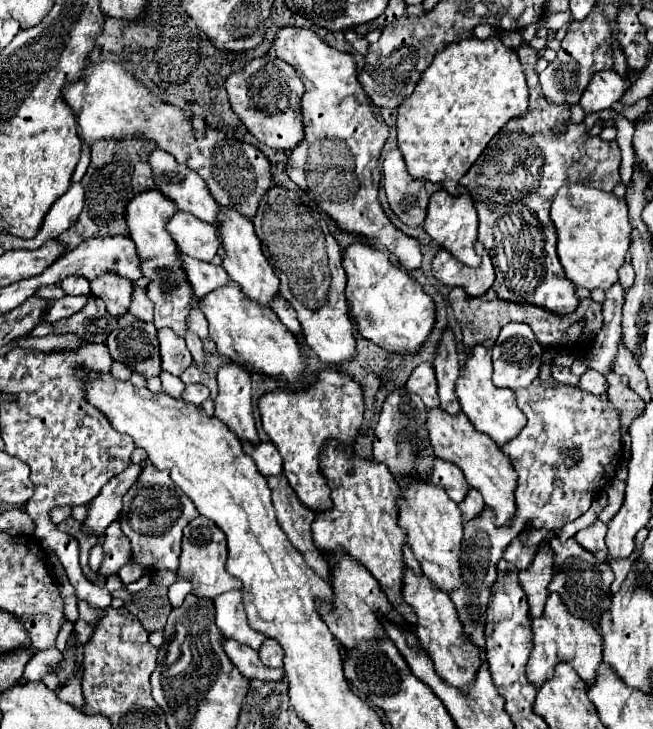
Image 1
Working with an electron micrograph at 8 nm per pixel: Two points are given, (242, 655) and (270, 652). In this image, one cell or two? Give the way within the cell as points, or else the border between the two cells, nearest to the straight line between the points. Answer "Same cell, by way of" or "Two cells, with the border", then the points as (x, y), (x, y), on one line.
Two cells, with the border (258, 651), (260, 660), (266, 666), (269, 666), (270, 668), (283, 669)

